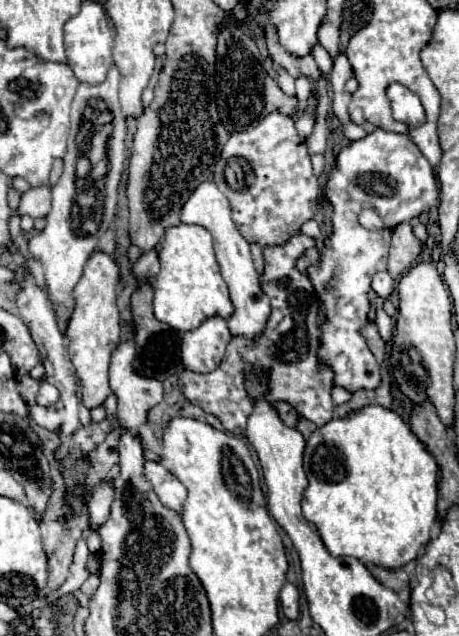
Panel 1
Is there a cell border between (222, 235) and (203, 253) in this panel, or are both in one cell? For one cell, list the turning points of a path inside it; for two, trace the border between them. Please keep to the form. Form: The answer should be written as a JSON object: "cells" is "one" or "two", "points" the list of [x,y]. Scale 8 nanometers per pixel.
{"cells":"two","points":[[180,223],[202,226],[213,237],[221,276],[227,283],[234,306],[233,315],[227,321]]}

